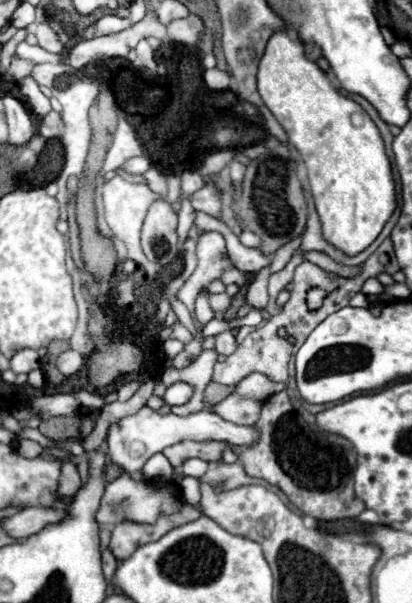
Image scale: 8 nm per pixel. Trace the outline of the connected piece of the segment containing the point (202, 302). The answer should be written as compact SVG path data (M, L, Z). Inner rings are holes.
M204 290L204 292L200 292L198 294L198 298L196 298L196 318L202 322L202 324L206 324L206 322L210 322L212 318L214 318L214 310L210 308L210 304L208 304L208 292Z

